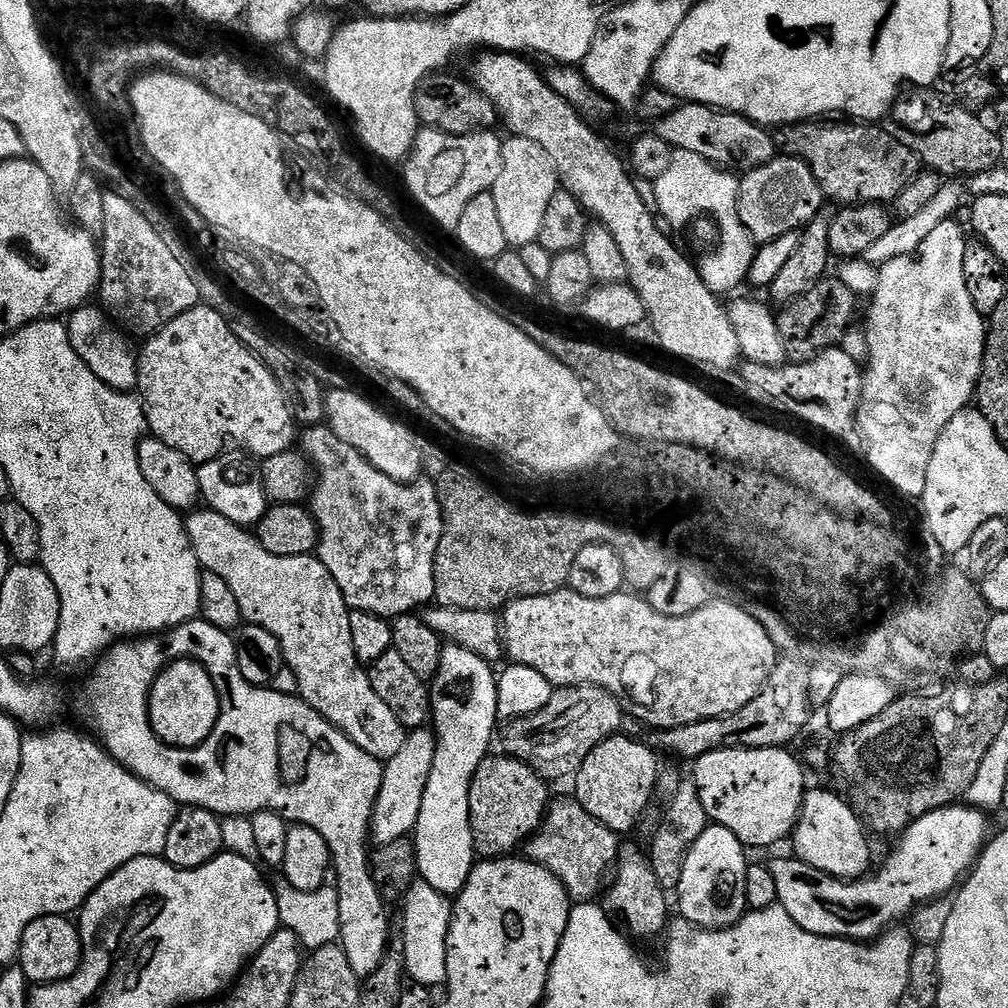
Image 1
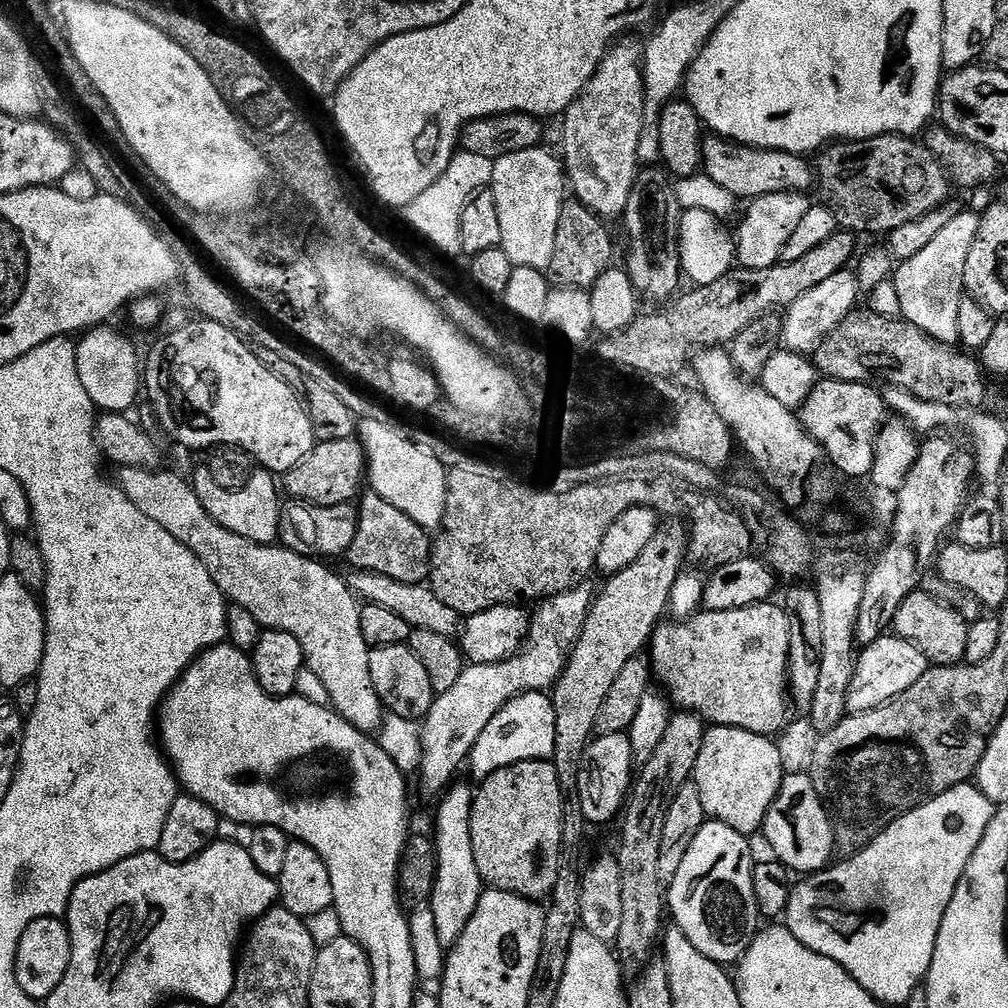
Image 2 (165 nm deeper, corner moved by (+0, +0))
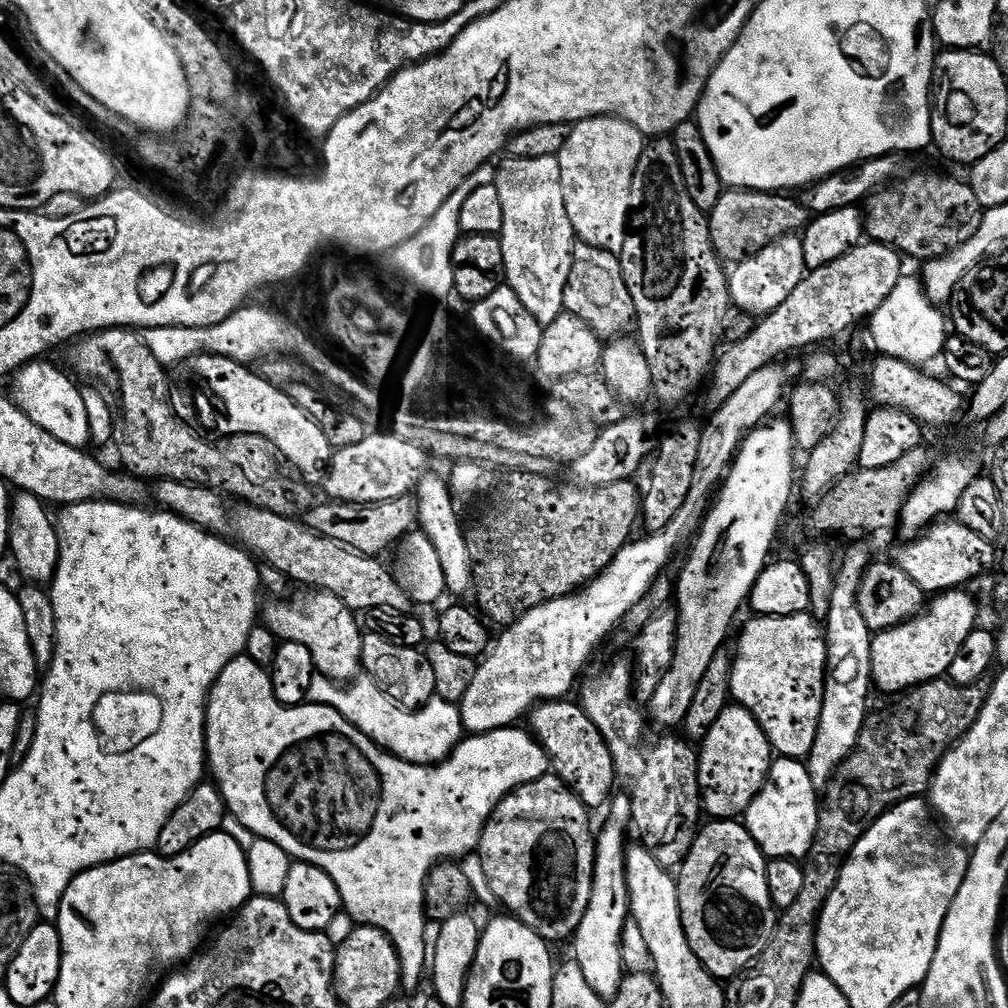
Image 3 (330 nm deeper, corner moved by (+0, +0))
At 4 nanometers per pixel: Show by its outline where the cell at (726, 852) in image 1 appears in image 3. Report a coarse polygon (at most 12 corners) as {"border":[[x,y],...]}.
{"border":[[743,823],[678,869],[690,950],[727,982],[770,946],[768,860]]}

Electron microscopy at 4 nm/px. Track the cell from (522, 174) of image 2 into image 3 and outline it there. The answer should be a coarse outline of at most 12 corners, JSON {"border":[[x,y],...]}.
{"border":[[557,157],[496,168],[507,287],[564,312],[576,232]]}

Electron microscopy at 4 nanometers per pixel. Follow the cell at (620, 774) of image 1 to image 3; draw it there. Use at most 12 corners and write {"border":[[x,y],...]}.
{"border":[[545,700],[531,731],[550,768],[590,810],[618,775],[579,703]]}

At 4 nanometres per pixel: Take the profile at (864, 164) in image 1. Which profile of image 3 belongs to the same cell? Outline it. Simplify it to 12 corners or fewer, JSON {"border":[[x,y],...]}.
{"border":[[916,172],[868,197],[866,236],[927,262],[986,210],[967,179]]}

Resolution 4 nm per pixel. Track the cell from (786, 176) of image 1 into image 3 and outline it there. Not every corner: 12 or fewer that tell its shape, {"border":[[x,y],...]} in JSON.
{"border":[[800,236],[778,238],[731,269],[733,305],[778,310],[804,280]]}

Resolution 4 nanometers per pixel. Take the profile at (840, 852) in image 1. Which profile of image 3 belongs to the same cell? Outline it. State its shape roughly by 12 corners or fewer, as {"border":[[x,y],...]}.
{"border":[[776,758],[742,823],[765,857],[803,861],[821,811],[807,763]]}

